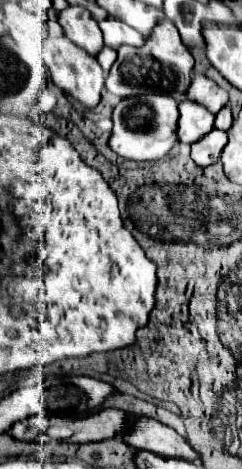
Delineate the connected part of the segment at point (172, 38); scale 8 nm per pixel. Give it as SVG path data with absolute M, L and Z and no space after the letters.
M163 20L159 22L145 44L141 48L133 46L121 46L117 50L117 60L111 66L111 72L105 80L105 88L117 96L117 98L129 98L145 92L165 92L171 96L185 94L189 82L191 82L191 70L193 70L193 56L189 54L187 46L183 46L179 32L173 22Z

